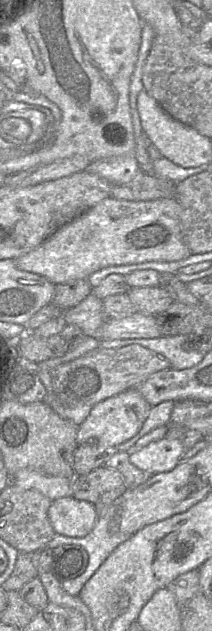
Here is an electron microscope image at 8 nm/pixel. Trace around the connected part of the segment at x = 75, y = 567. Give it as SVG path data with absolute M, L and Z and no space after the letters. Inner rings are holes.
M60 545L53 549L51 572L64 582L81 575L88 565L88 554L79 545Z

